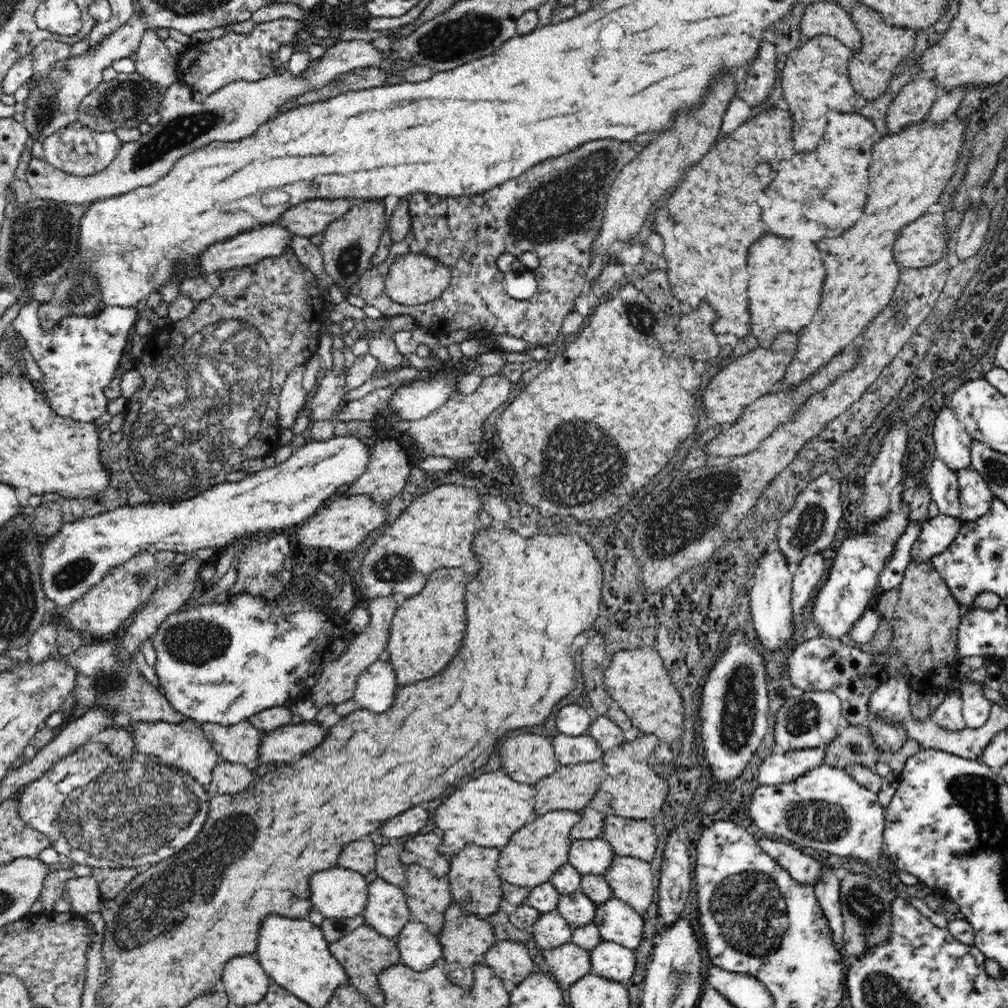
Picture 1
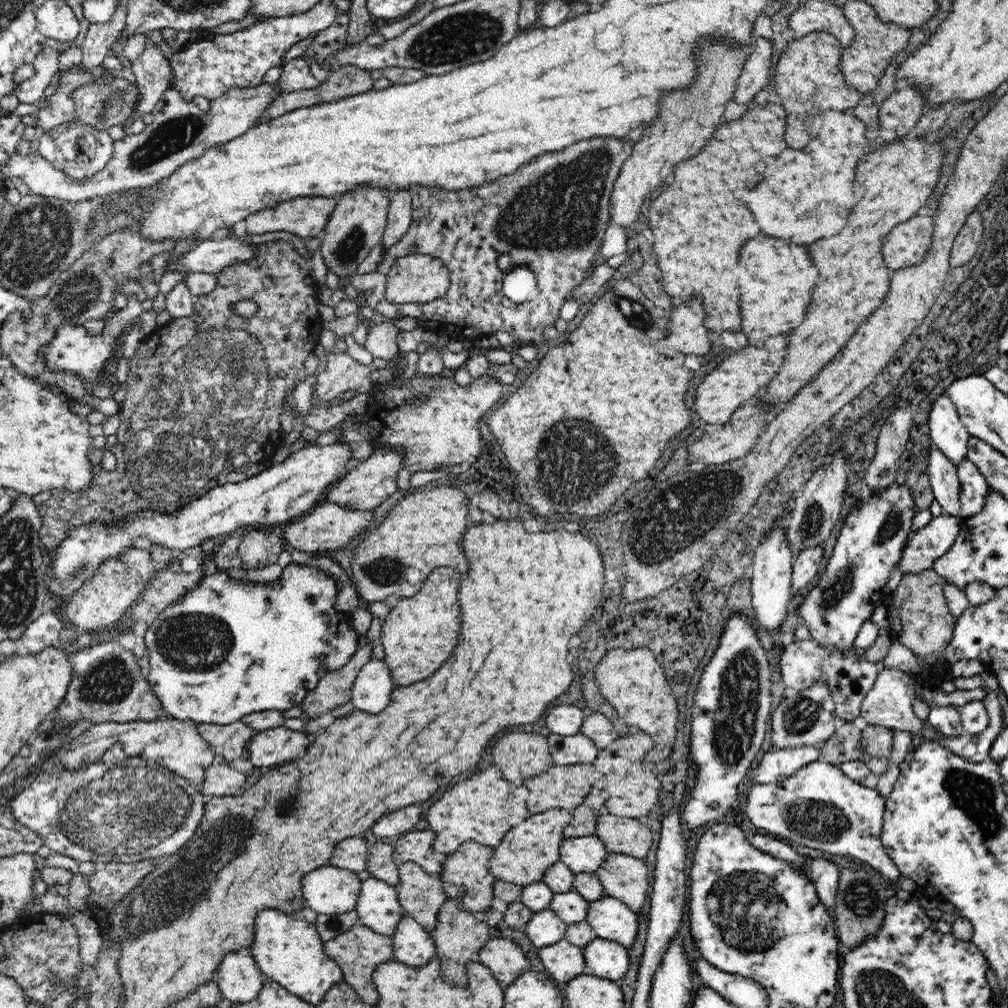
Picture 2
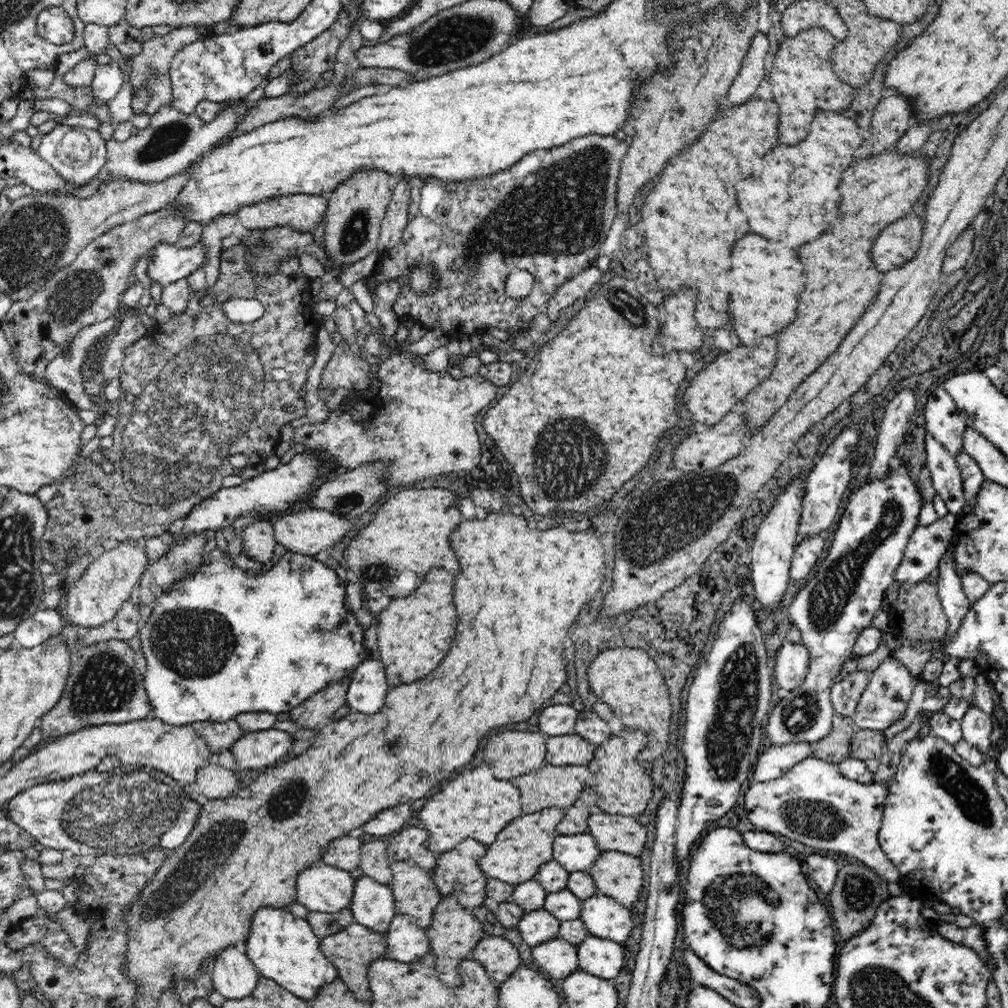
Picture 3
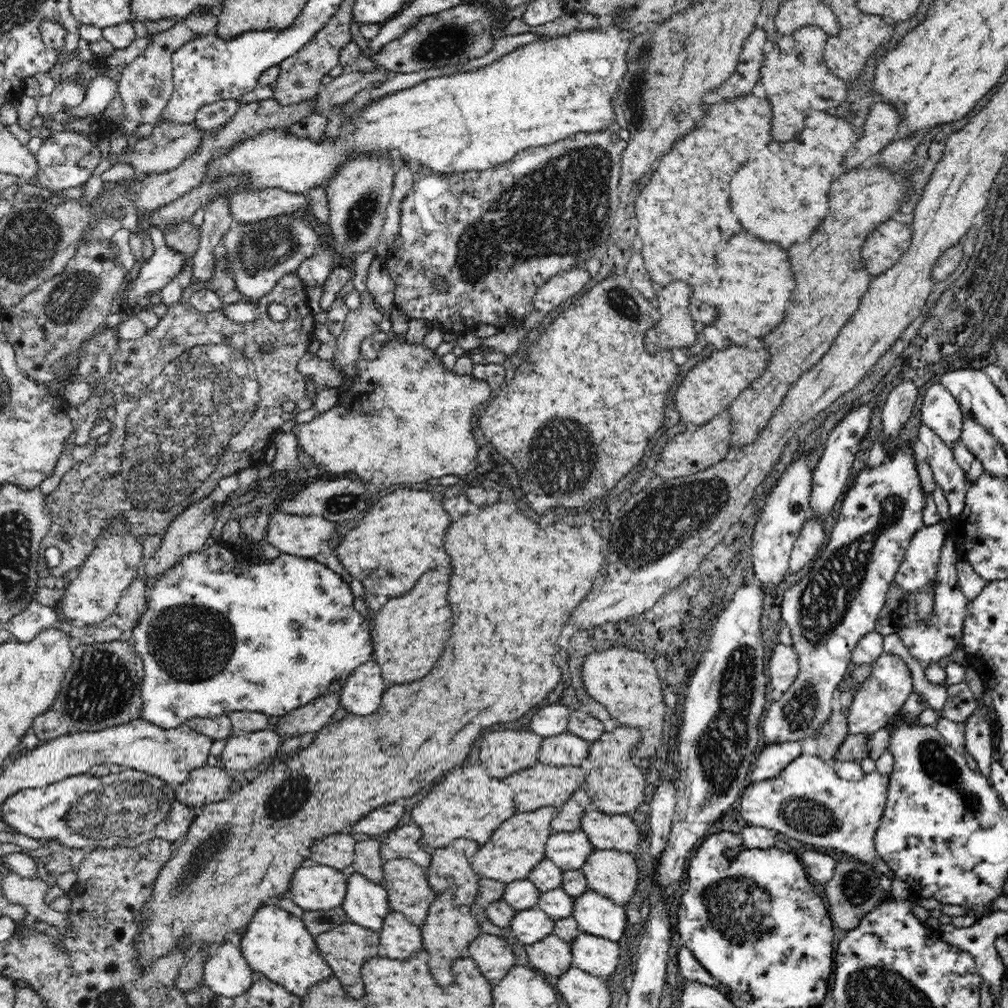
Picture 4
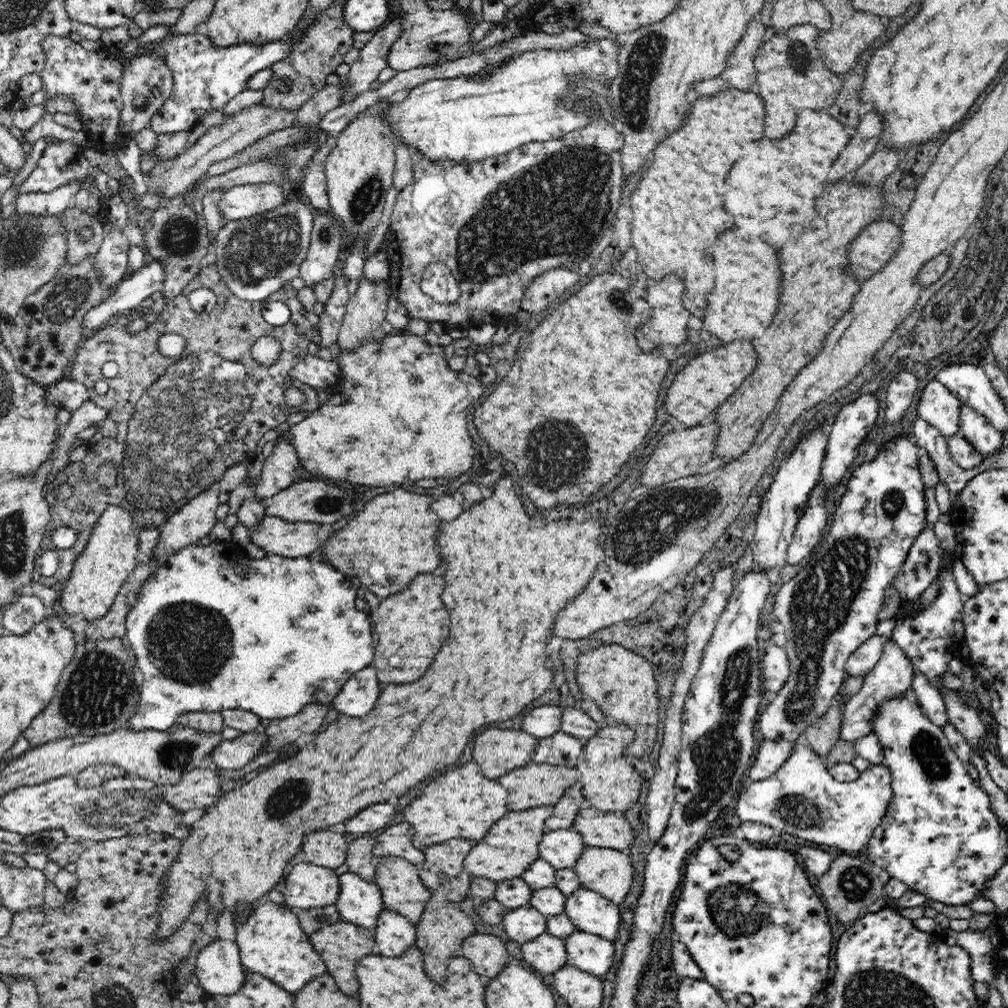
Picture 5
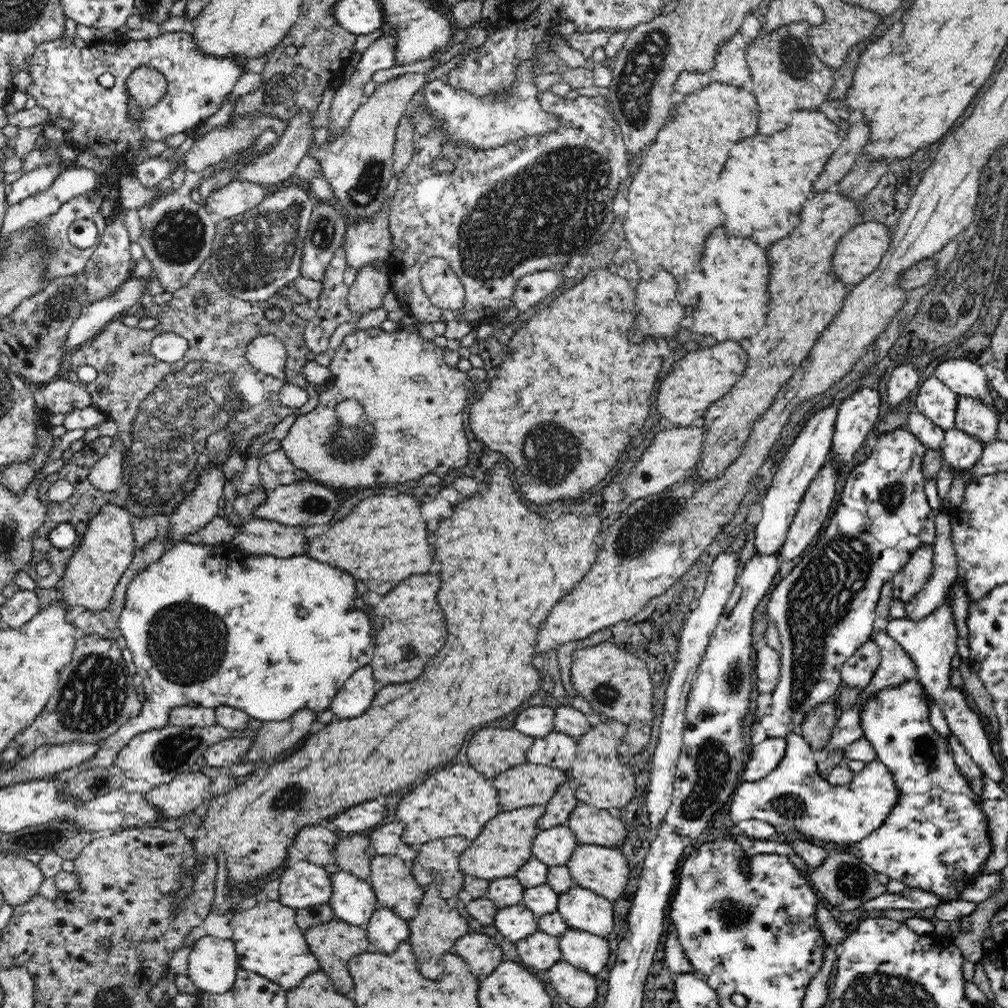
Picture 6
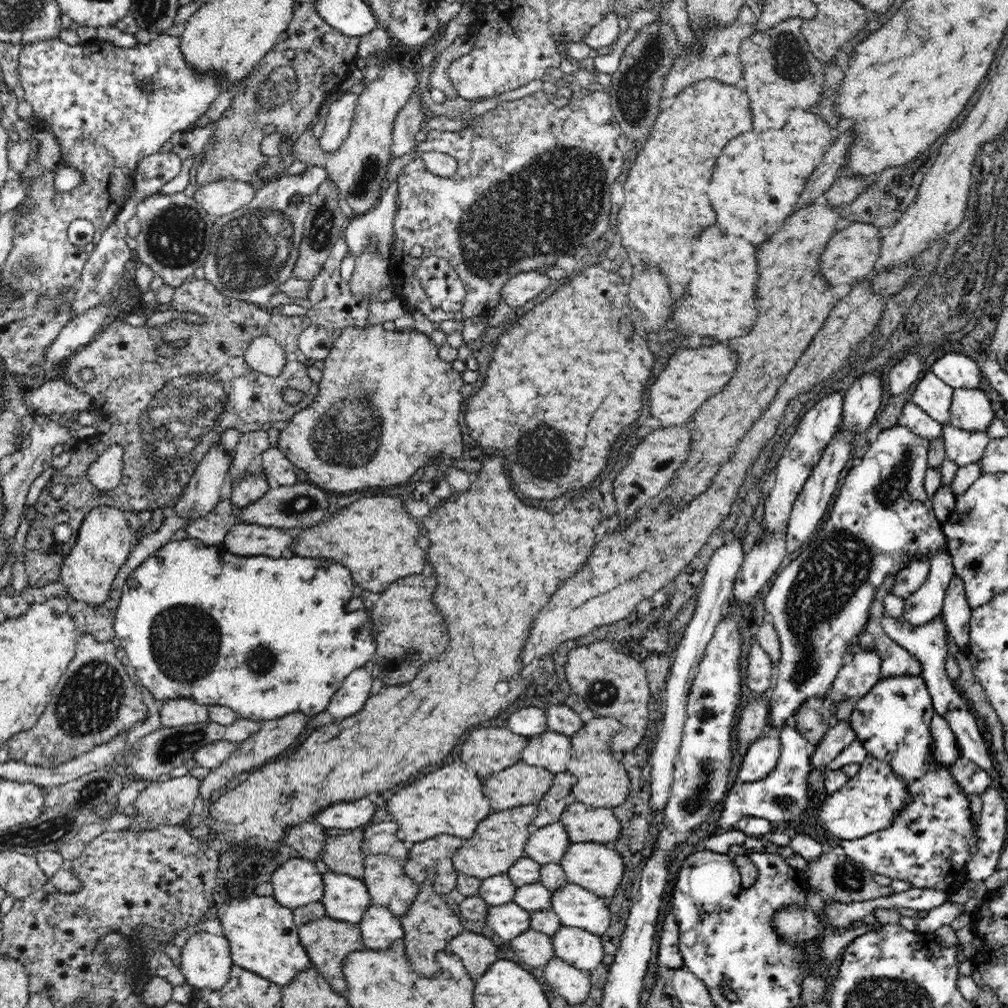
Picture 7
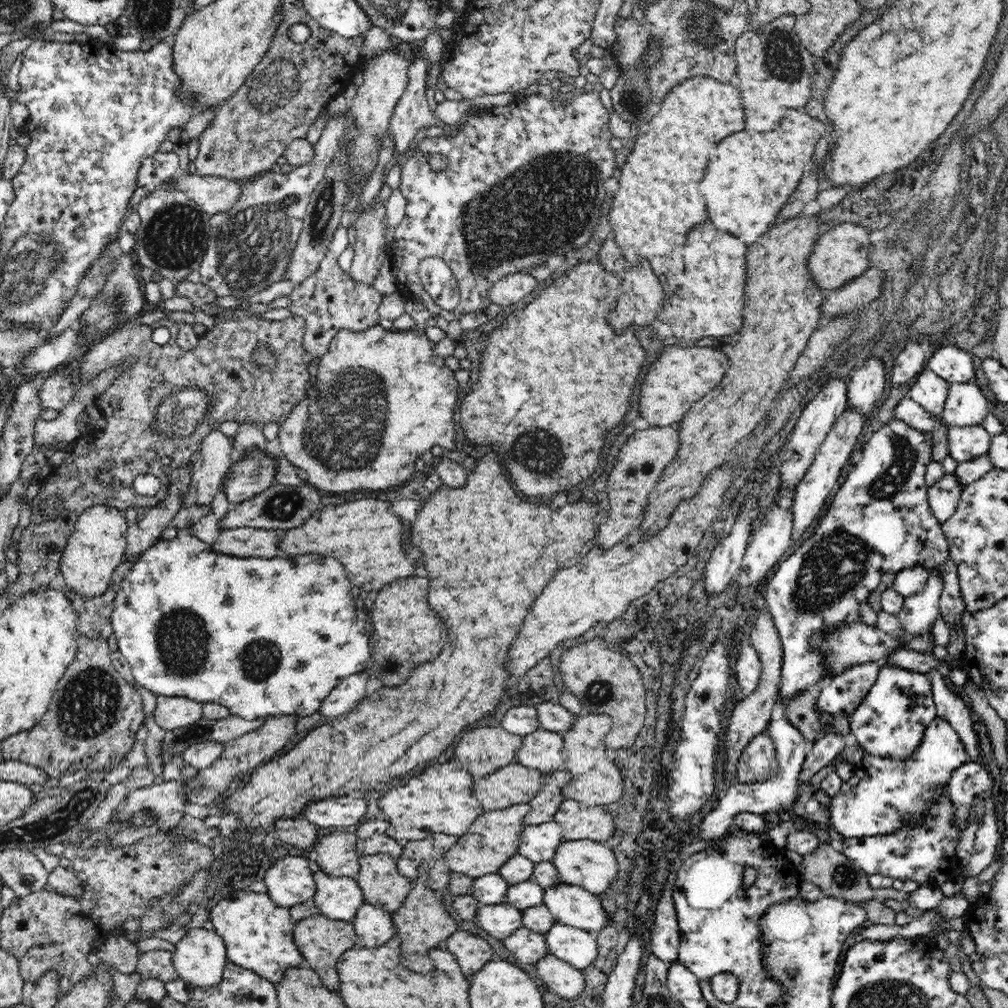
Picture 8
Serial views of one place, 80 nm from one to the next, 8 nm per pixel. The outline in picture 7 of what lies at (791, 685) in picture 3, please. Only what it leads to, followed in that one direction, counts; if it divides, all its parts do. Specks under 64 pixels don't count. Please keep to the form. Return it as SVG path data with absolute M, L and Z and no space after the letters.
M753 644L747 651L744 664L744 681L750 690L762 695L772 686L772 659L760 645Z

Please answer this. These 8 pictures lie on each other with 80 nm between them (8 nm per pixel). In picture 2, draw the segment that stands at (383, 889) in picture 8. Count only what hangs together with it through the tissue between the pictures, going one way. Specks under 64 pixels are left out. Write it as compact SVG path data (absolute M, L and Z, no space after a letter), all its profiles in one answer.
M412 861L398 865L400 875L398 885L398 901L404 915L412 917L432 932L438 922L440 906L448 899L439 876L428 874L419 864Z

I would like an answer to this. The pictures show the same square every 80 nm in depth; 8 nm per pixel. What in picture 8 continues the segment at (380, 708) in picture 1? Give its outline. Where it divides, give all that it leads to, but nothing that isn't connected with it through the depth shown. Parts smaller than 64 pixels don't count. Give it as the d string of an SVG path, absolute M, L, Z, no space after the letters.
M362 671L345 678L323 701L319 712L328 719L350 713L365 698L369 676Z

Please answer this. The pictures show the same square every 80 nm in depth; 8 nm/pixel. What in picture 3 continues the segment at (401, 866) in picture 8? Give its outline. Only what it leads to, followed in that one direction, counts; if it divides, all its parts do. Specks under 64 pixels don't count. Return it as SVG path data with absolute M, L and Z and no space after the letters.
M462 839L456 845L449 852L438 854L436 868L430 874L443 897L453 896L458 900L458 904L472 912L474 908L483 904L483 899L486 897L486 880L488 878L480 869L478 860L486 855L487 847L476 840L468 839Z

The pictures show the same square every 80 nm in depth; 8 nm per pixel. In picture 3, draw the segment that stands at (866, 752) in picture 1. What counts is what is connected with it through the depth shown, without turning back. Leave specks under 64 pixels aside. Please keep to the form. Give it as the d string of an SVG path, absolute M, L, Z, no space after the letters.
M834 716L830 734L813 745L813 756L828 763L847 760L854 739L854 722L850 717Z

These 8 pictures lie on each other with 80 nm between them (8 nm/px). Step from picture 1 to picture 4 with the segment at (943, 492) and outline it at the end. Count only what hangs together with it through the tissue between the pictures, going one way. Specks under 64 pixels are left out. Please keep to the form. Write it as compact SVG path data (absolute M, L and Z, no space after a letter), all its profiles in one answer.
M922 423L918 437L927 448L927 459L935 483L942 488L952 516L964 510L966 492L969 488L966 473L954 458L952 448L933 430Z

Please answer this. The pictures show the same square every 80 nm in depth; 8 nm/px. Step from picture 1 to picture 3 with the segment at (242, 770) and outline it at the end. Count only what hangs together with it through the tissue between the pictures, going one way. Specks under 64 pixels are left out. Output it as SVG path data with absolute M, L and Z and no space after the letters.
M207 765L198 770L194 784L183 786L183 792L194 801L206 802L234 796L238 790L238 781L238 773L220 765Z

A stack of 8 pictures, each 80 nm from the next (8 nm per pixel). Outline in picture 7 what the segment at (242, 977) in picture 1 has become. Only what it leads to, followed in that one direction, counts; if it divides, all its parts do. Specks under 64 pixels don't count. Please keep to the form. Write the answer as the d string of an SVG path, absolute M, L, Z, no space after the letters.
M201 930L182 947L180 970L196 989L224 988L234 965L226 937Z

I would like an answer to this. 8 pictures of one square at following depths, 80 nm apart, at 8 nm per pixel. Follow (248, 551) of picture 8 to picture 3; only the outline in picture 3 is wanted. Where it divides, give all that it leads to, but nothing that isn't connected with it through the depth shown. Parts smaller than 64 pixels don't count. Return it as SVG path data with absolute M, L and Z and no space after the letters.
M312 507L295 510L292 513L279 515L272 520L274 539L282 544L288 552L315 556L320 550L330 550L336 546L350 530L353 529L352 519L346 519L324 509Z

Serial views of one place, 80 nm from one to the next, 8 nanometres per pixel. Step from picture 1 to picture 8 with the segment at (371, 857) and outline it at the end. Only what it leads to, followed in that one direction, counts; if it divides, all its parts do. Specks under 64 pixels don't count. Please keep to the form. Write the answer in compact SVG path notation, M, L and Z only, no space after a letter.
M280 818L274 822L272 831L284 842L298 849L309 851L318 840L318 826L305 818Z

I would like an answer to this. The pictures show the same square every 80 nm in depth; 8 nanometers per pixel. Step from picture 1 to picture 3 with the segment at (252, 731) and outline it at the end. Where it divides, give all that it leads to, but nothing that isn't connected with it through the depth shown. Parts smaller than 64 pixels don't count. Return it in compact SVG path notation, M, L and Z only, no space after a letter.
M234 719L227 722L205 721L191 725L193 730L207 742L213 753L220 753L222 750L230 751L234 742L246 734Z

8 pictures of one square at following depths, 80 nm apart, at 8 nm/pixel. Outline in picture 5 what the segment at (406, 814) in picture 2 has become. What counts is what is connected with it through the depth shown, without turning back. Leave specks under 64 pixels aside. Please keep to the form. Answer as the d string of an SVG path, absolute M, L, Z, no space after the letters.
M372 804L344 822L346 832L367 834L376 830L382 831L388 828L391 825L390 822L394 820L396 807L390 804Z

